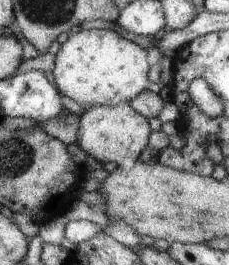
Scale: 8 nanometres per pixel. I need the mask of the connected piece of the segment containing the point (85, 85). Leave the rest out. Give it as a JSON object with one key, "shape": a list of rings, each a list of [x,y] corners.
{"shape":[[[82,29],[62,38],[62,48],[56,55],[54,80],[62,95],[80,105],[115,107],[134,100],[150,87],[146,48],[124,39],[113,29]]]}

